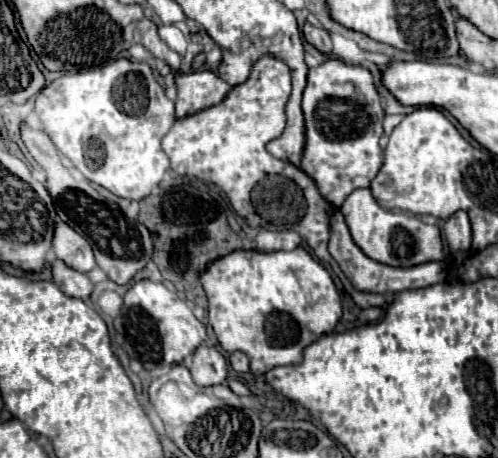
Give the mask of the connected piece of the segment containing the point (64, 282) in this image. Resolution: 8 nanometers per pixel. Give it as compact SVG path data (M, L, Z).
M60 259L52 261L52 279L60 287L60 291L68 297L88 299L90 293L92 293L92 281L88 279L88 275L68 267Z

